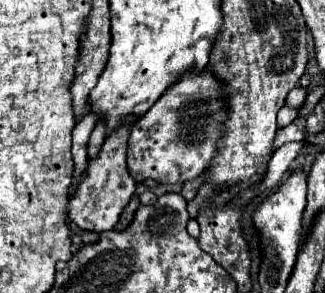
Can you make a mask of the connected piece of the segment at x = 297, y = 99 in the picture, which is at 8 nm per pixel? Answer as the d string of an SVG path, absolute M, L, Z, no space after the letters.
M295 87L288 93L285 103L288 106L298 109L305 102L306 96L307 91L305 89Z

